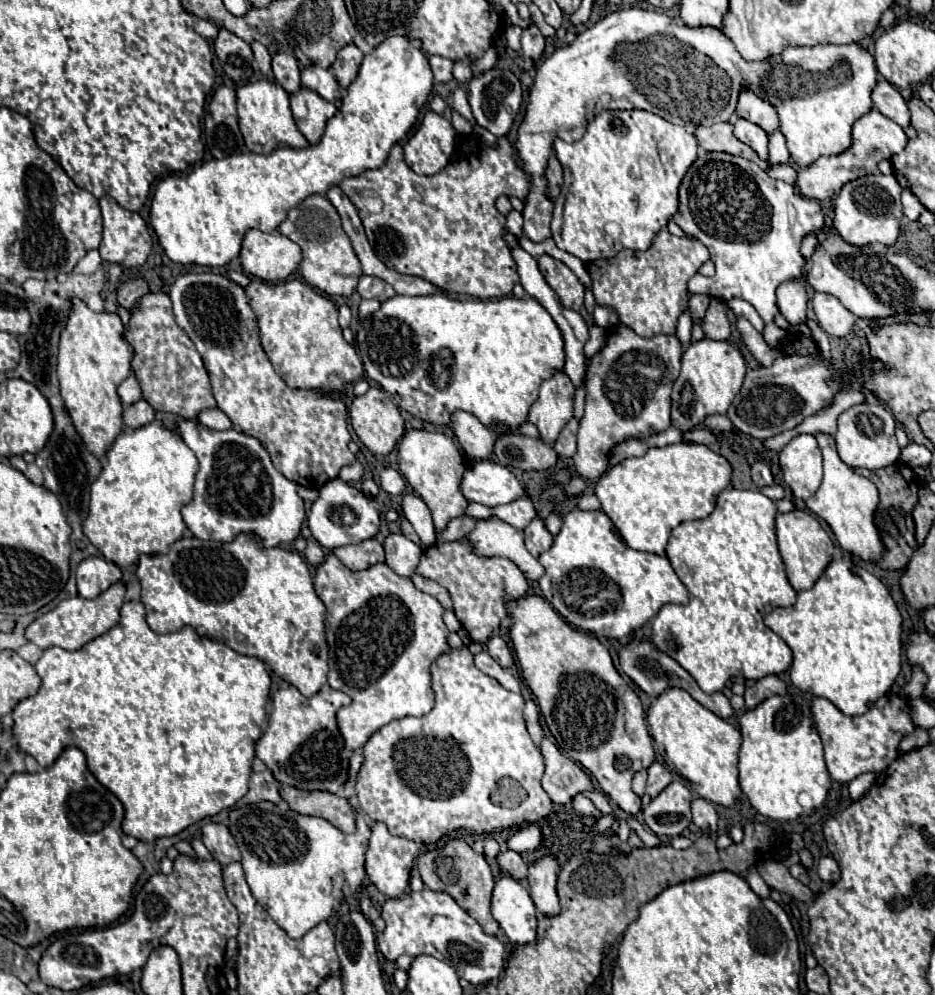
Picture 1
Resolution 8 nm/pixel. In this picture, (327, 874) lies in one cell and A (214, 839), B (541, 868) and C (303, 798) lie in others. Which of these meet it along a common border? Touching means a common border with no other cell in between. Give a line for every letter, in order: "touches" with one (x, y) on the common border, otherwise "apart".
A: touches (235, 843)
B: apart
C: touches (325, 819)

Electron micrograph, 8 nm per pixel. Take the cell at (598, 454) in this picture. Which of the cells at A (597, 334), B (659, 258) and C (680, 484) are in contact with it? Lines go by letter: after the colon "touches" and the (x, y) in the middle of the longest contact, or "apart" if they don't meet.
A: touches (600, 348)
B: touches (644, 336)
C: touches (602, 474)

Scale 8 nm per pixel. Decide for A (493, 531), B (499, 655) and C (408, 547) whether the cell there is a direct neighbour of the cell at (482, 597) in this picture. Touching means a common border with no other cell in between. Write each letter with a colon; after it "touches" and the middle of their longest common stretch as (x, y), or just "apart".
A: touches (496, 556)
B: touches (490, 638)
C: touches (419, 560)

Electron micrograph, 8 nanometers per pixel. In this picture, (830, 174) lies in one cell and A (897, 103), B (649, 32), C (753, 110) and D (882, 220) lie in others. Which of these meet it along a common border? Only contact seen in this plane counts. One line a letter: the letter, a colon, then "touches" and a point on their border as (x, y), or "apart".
A: touches (888, 118)
B: touches (845, 149)
C: apart
D: touches (848, 182)

